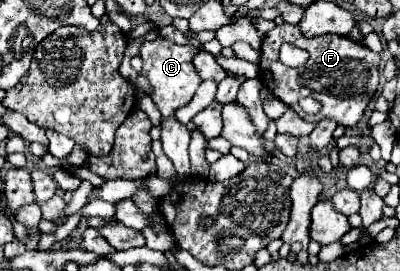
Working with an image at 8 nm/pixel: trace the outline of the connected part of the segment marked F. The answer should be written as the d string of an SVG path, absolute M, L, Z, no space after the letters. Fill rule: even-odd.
M282 24L264 36L258 64L260 80L278 100L290 106L302 120L320 122L322 118L330 118L344 128L354 128L362 118L372 94L378 88L380 56L370 48L366 48L364 44L352 42L350 38L336 38L334 34L326 34L324 38L304 38L298 28L300 26ZM284 42L296 44L298 48L310 54L310 60L304 64L304 68L288 68L280 62L278 48ZM300 96L312 96L322 104L322 110L318 114L304 114L302 108L298 106Z

